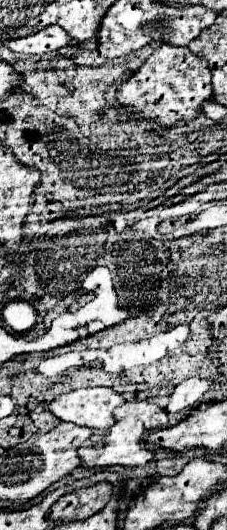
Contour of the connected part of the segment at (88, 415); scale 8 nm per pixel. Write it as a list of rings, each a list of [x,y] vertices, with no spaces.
[[[94,386],[62,394],[54,398],[48,408],[56,418],[64,422],[74,422],[96,430],[108,430],[116,422],[114,408],[122,402],[124,398],[114,392],[114,388]]]

